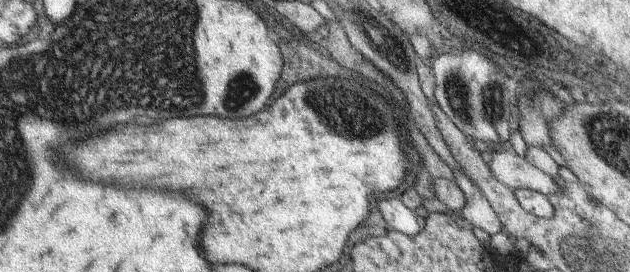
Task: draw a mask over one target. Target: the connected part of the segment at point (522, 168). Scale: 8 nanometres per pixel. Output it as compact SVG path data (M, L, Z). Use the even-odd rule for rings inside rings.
M505 147L502 152L488 156L487 159L492 176L513 191L531 189L551 196L563 192L556 176L552 177L537 169L510 147Z

